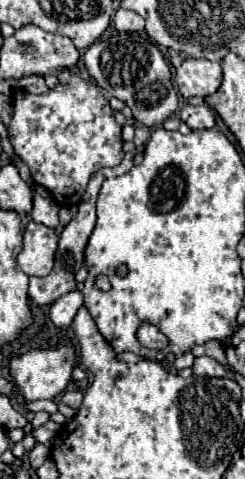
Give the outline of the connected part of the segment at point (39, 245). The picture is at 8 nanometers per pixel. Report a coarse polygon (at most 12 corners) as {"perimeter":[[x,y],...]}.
{"perimeter":[[29,220],[17,264],[47,276],[55,262],[55,230]]}

